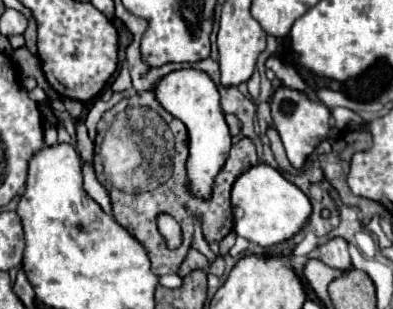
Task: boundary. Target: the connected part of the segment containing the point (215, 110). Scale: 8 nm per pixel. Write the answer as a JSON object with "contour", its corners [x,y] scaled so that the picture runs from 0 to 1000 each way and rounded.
{"contour":[[[506,223],[440,230],[394,282],[394,307],[420,359],[461,385],[481,430],[481,508],[476,508],[476,605],[501,644],[532,644],[542,625],[542,579],[557,566],[562,540],[588,482],[588,437],[573,398],[573,372],[557,340],[557,294],[547,269]]]}

